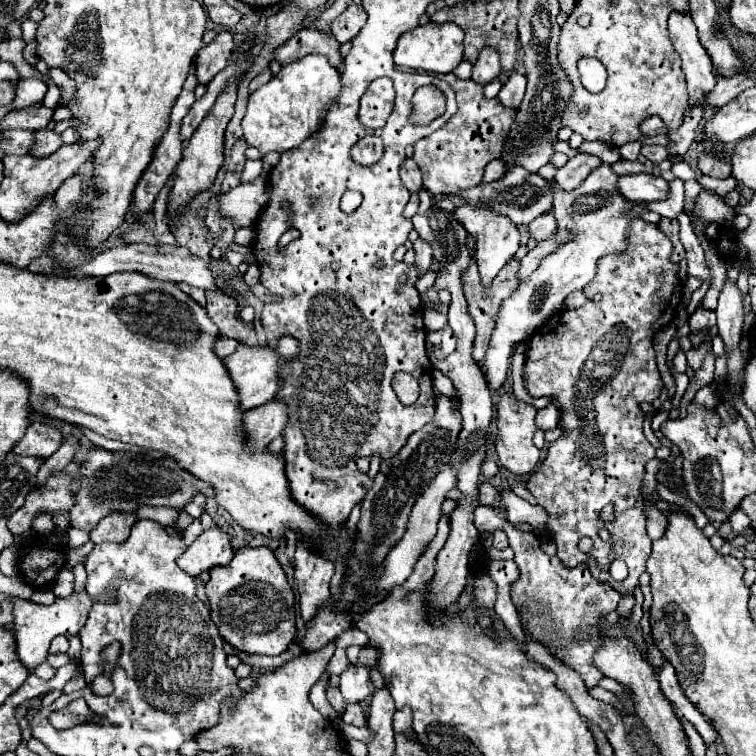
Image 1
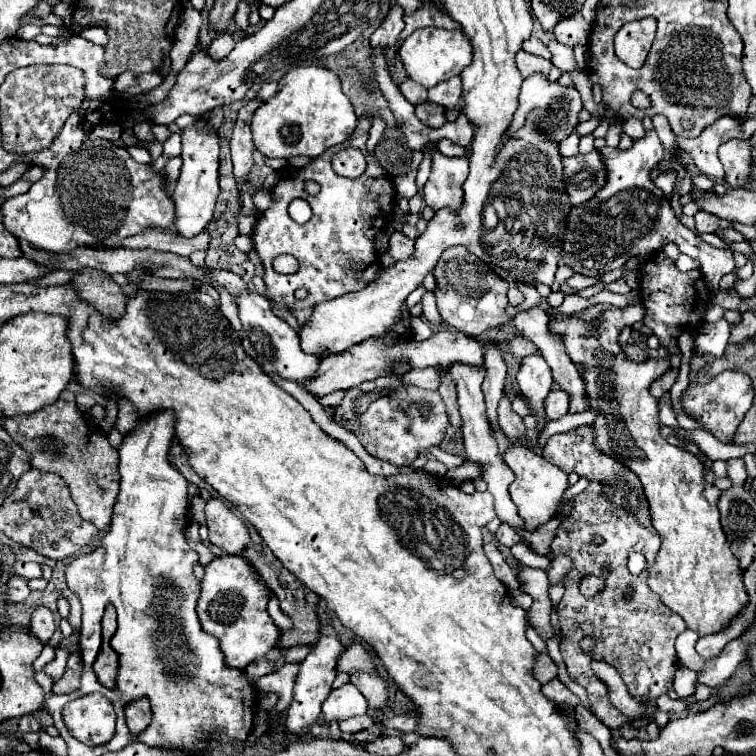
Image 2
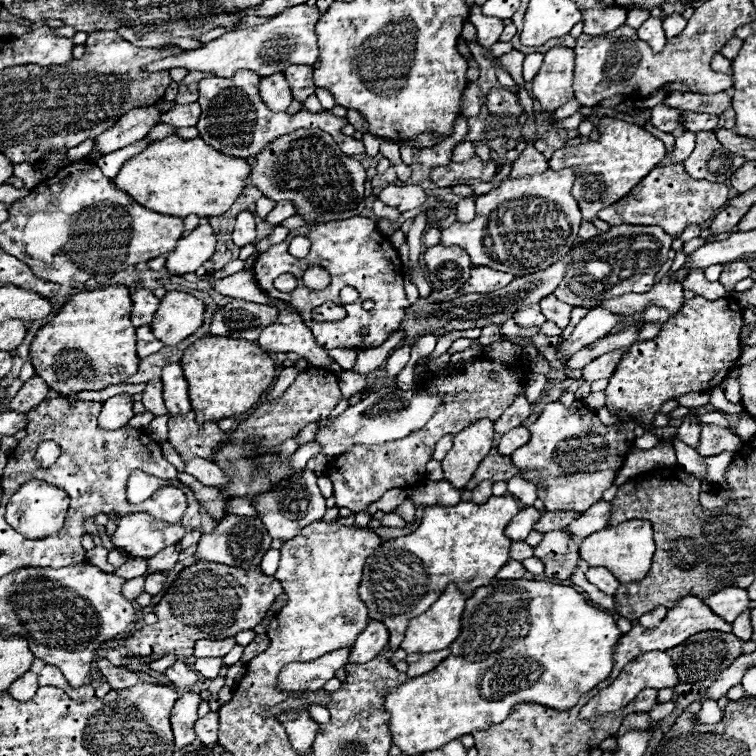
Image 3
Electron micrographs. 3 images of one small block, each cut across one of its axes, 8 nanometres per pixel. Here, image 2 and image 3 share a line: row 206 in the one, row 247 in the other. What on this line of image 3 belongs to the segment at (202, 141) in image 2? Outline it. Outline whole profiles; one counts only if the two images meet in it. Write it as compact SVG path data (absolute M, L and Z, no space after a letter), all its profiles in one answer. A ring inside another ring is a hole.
M208 224L198 226L188 236L180 238L176 248L166 258L166 270L174 276L196 272L206 260L212 258L216 236Z

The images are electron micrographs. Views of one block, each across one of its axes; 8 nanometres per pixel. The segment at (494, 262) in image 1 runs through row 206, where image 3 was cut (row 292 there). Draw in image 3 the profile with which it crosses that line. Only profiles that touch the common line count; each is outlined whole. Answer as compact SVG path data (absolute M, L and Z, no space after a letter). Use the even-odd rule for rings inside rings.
M476 266L476 268L472 268L472 276L468 278L468 282L458 292L460 292L460 296L464 296L464 294L488 294L488 292L494 292L494 290L508 286L512 280L514 280L512 274L498 272L498 270L492 270L488 266Z

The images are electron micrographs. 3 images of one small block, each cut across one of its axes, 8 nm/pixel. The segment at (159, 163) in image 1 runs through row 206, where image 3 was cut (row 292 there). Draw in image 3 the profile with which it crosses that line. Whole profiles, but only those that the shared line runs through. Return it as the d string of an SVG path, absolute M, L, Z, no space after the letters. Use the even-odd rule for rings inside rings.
M142 288L134 290L132 292L132 324L136 328L150 324L158 304L160 304L160 300L150 290L142 290Z

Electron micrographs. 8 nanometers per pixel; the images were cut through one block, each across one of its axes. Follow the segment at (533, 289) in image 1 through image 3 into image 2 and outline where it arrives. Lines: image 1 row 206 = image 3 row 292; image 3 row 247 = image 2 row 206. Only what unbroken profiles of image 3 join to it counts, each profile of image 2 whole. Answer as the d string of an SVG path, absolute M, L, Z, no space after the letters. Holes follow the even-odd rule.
M656 130L646 132L642 138L632 140L632 148L608 148L600 150L604 154L604 162L608 162L608 186L592 198L592 202L584 202L574 206L568 216L568 230L564 234L562 250L572 258L566 262L574 268L574 272L584 276L598 276L616 268L622 268L624 262L632 256L654 254L662 244L674 242L678 244L682 254L688 254L702 262L702 274L712 292L718 290L718 282L724 274L734 272L734 252L724 248L714 248L704 244L698 236L694 236L676 216L666 198L666 194L648 178L650 168L658 162L656 158L664 158L664 146L656 134Z

